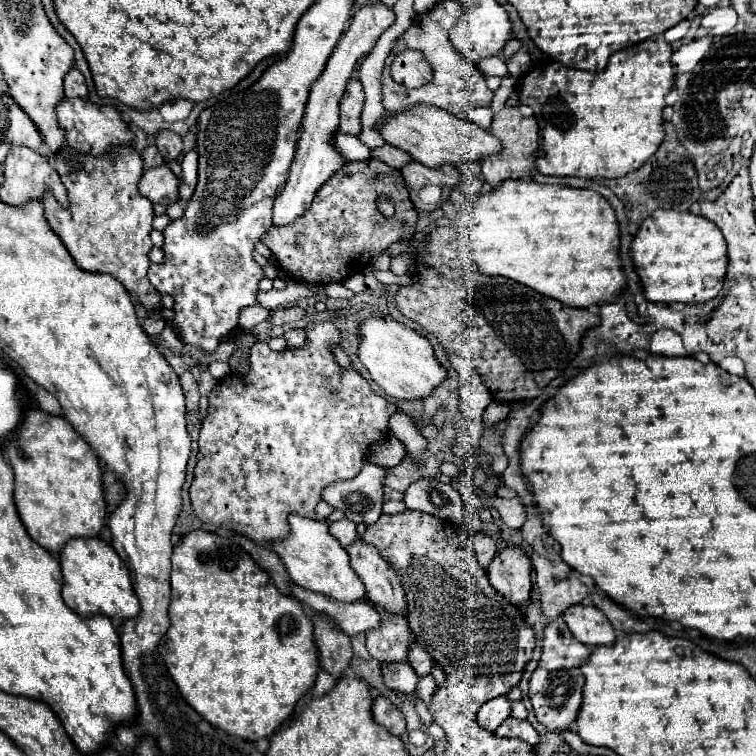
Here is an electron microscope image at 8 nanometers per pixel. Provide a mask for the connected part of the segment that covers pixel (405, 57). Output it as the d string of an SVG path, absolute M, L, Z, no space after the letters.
M403 50L391 66L391 76L407 88L419 88L431 80L432 69L428 68L428 62L421 52Z

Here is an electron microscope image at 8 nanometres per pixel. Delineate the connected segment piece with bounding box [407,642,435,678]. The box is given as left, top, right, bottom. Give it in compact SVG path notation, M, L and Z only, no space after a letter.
M411 644L411 650L409 650L409 656L407 656L407 662L415 668L415 672L417 672L417 676L427 676L427 674L431 674L433 672L433 666L435 666L435 662L431 660L431 656L419 646L419 644Z

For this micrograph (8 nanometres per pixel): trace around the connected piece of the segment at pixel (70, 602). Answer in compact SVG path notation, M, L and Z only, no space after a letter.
M73 538L59 552L63 572L63 600L79 616L105 614L109 618L125 620L139 614L139 600L133 590L127 566L117 552L99 538Z

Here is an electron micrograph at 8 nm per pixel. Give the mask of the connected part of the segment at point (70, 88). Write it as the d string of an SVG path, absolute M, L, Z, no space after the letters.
M71 68L65 76L65 96L67 98L85 98L87 96L87 84L85 78L81 76L81 72L77 68Z

